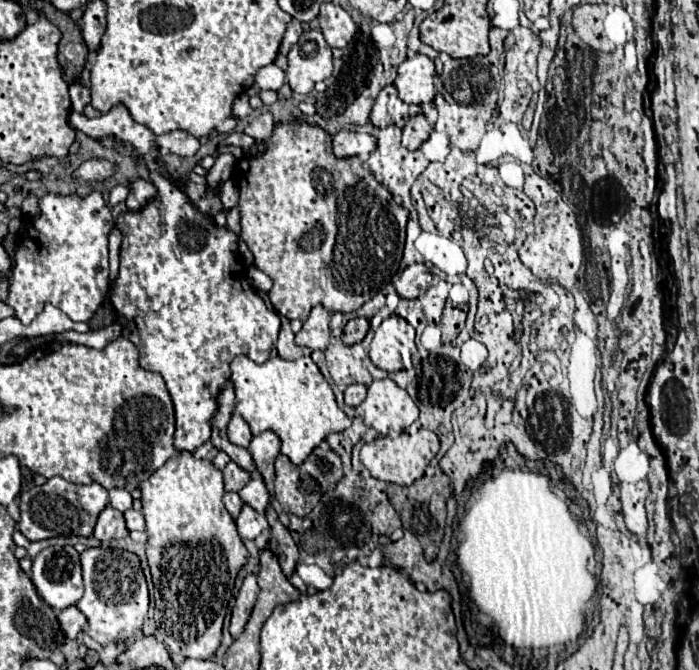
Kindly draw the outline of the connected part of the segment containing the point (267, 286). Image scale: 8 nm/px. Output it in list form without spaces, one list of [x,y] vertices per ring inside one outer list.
[[[252,266],[249,269],[248,279],[256,289],[268,292],[272,288],[272,285],[273,285],[272,280],[264,272],[254,268],[257,268],[257,267]]]

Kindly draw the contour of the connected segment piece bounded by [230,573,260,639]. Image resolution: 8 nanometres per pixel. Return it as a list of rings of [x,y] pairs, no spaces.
[[[250,573],[250,575],[244,579],[244,583],[242,583],[242,587],[240,587],[240,593],[238,593],[238,597],[236,597],[236,605],[234,605],[234,609],[232,609],[230,633],[232,633],[234,639],[244,631],[244,625],[246,625],[250,613],[252,613],[252,607],[254,607],[256,599],[258,599],[258,593],[260,593],[260,589],[258,589],[258,585],[256,585],[256,575]]]

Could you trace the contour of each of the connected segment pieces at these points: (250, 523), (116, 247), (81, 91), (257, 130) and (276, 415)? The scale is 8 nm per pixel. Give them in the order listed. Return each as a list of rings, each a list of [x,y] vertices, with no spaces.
[[[244,505],[240,517],[236,519],[236,525],[242,539],[256,539],[262,531],[268,529],[266,517],[262,513],[256,513],[256,509],[252,509],[250,505]]]
[[[114,227],[110,233],[110,281],[116,279],[118,273],[118,251],[120,251],[120,243],[122,243],[122,233]]]
[[[82,83],[69,84],[69,96],[71,108],[77,113],[84,113],[84,107],[90,105],[90,89],[86,89]]]
[[[262,111],[262,113],[244,129],[244,133],[250,135],[250,137],[254,137],[256,141],[262,141],[262,139],[270,137],[272,125],[274,125],[272,113],[270,113],[270,111]]]
[[[238,355],[230,363],[230,369],[238,399],[234,411],[244,417],[252,435],[274,431],[282,441],[282,455],[290,457],[294,465],[300,465],[312,449],[328,437],[328,433],[340,433],[352,425],[348,415],[338,407],[332,387],[310,357],[296,361],[272,357],[264,365],[256,365],[246,355]]]

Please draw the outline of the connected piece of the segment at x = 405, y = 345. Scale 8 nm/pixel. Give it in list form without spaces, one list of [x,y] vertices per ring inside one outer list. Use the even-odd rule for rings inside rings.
[[[390,315],[376,329],[370,343],[370,359],[378,369],[398,371],[412,367],[412,347],[416,331],[414,327],[398,317]]]

